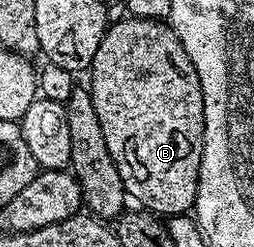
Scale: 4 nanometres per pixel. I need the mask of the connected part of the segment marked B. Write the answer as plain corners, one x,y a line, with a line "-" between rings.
123,18
113,21
107,27
104,38
96,50
96,58
90,63
88,69
88,91
92,98
92,106
96,106
96,118
100,118
100,130
104,130
104,142
108,142
108,154
112,154
112,162
116,162
116,170
120,170
120,178
126,187
127,197
139,200
143,209
157,214
162,218
181,216
189,213
194,207
196,190
198,189
198,175
200,162
204,150
204,94
200,90
200,78
196,74
196,66
192,66
192,58
188,58
188,50
180,42
169,23
160,20
136,20

